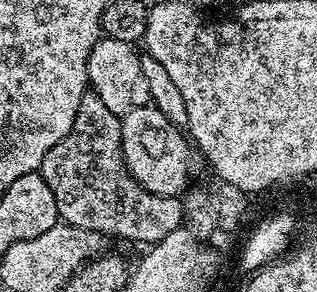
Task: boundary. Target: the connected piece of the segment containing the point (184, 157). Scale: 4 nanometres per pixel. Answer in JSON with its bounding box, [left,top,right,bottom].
[121,106,197,198]

